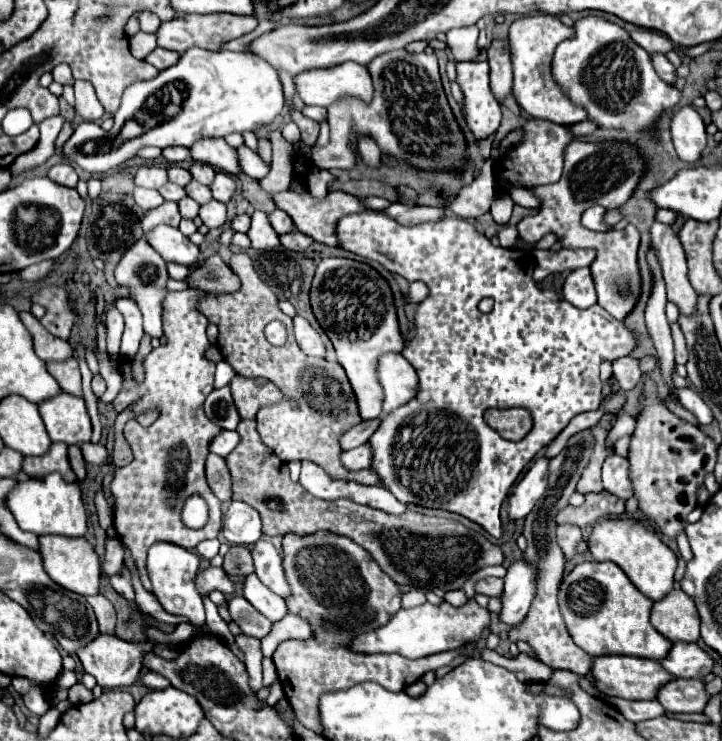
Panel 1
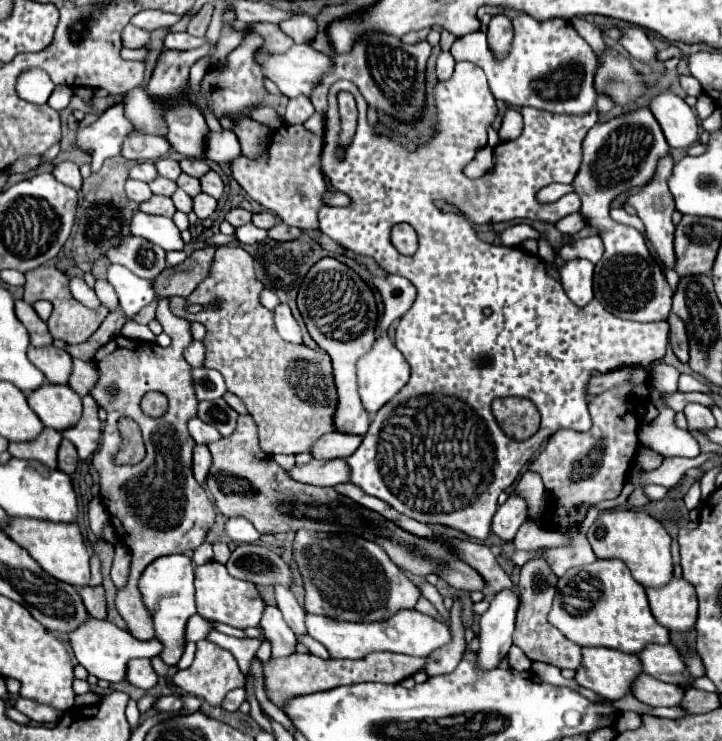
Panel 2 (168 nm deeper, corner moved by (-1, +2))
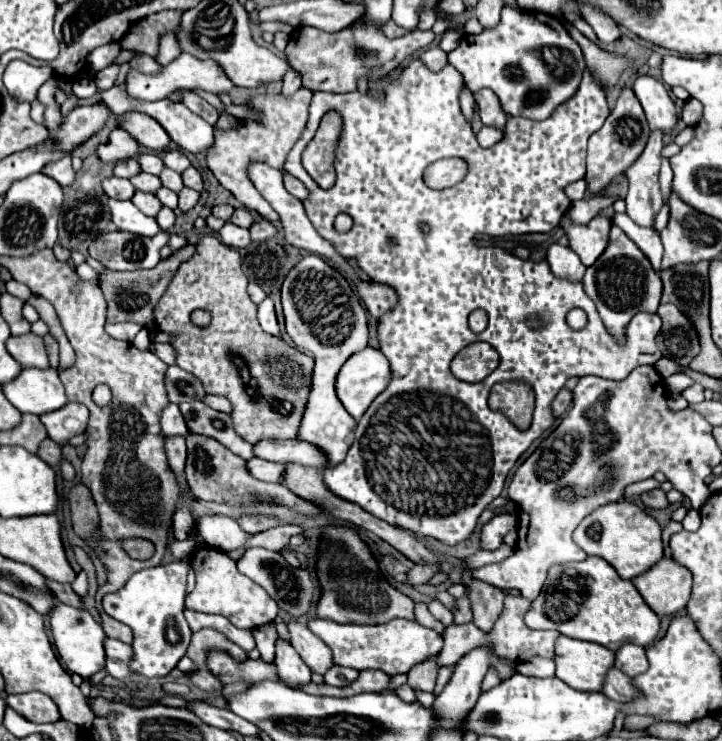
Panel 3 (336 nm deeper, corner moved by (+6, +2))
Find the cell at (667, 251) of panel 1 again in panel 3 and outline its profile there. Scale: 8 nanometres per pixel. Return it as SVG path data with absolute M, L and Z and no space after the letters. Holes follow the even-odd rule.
M660 130L650 132L650 140L644 152L624 172L630 182L630 190L626 196L626 206L628 206L626 212L634 222L648 228L652 228L652 220L664 204L658 184L662 146L664 146L662 132Z

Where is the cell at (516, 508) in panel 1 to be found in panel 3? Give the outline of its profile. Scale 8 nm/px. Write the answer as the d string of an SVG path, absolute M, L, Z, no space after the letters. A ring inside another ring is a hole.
M502 514L502 516L494 516L488 524L484 524L482 534L480 534L480 548L482 550L498 550L502 544L502 538L506 536L506 532L516 528L516 516L512 514Z

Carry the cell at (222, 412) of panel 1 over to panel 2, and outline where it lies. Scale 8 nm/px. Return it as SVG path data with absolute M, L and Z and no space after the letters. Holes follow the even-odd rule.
M217 398L211 402L199 402L197 416L215 426L223 436L229 436L235 430L239 414L223 398Z

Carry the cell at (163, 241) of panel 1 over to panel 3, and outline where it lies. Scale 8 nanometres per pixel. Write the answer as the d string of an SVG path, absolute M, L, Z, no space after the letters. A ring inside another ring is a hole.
M108 200L108 206L110 206L110 216L116 228L132 234L140 234L140 236L154 236L160 232L160 226L156 224L156 220L138 212L130 200L124 200L124 202Z

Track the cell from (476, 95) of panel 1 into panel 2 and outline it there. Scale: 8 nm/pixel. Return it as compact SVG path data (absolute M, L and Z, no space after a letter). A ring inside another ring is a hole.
M457 62L453 76L447 82L437 84L435 104L439 110L437 136L427 146L407 152L397 142L375 136L373 128L367 124L367 106L357 86L347 80L339 80L331 86L321 162L325 178L329 178L331 186L351 196L353 202L347 208L323 208L319 214L319 228L333 242L355 254L373 258L383 270L411 280L417 288L417 300L401 318L395 336L395 346L411 366L411 378L407 386L375 414L361 446L347 458L351 468L349 480L361 486L367 494L389 502L395 510L419 522L445 524L465 532L471 538L485 540L491 534L491 518L497 512L499 494L515 482L519 470L539 450L539 446L561 428L573 428L579 432L589 430L591 414L587 402L587 382L591 380L593 370L611 372L617 366L647 366L649 362L663 358L669 324L621 320L607 312L597 300L589 302L585 308L579 308L567 298L561 282L547 276L538 256L527 254L523 248L491 246L473 230L474 225L507 222L515 218L555 224L563 216L579 212L581 200L575 194L569 194L551 206L541 206L535 200L535 194L547 184L571 182L575 178L581 164L581 142L587 130L599 120L595 110L585 116L571 116L551 114L531 107L521 108L524 122L521 136L499 143L494 148L491 170L483 178L471 180L463 174L463 168L473 160L475 152L487 144L489 128L483 118L477 117L494 117L495 120L499 114L485 72L475 64ZM339 92L351 92L359 110L357 132L351 138L351 144L345 148L339 142ZM439 198L457 206L465 218L455 212L439 210L433 204ZM399 222L409 222L417 232L419 248L413 256L403 256L391 244L391 228ZM485 306L493 310L491 316L483 316ZM519 394L521 398L529 398L541 412L539 432L523 442L507 438L495 424L491 411L495 398Z

